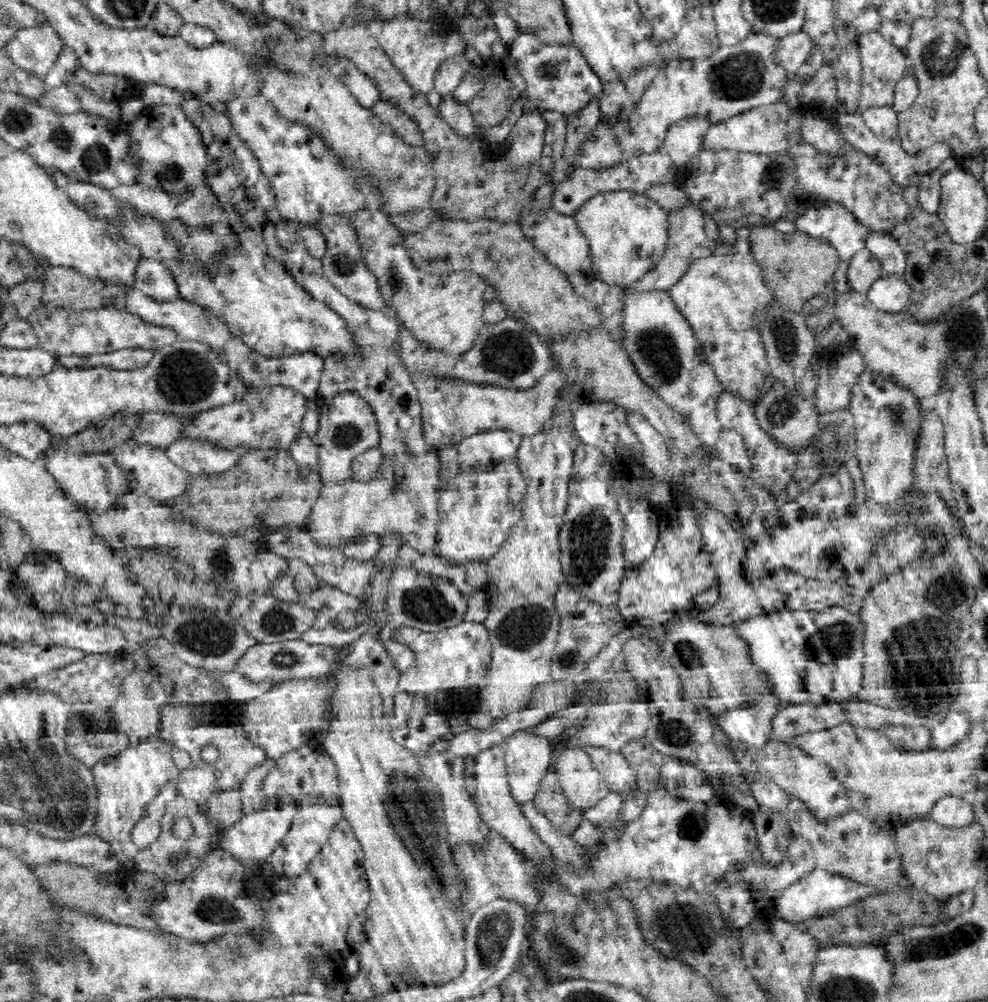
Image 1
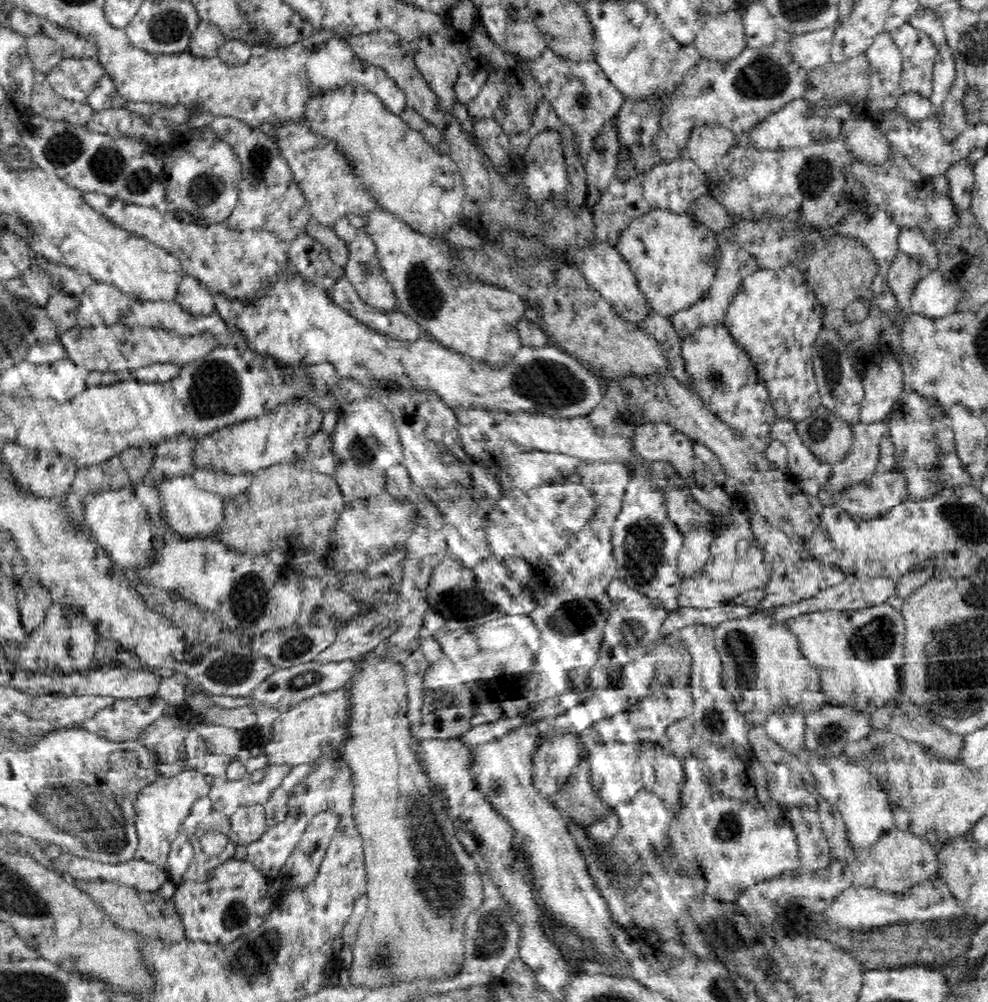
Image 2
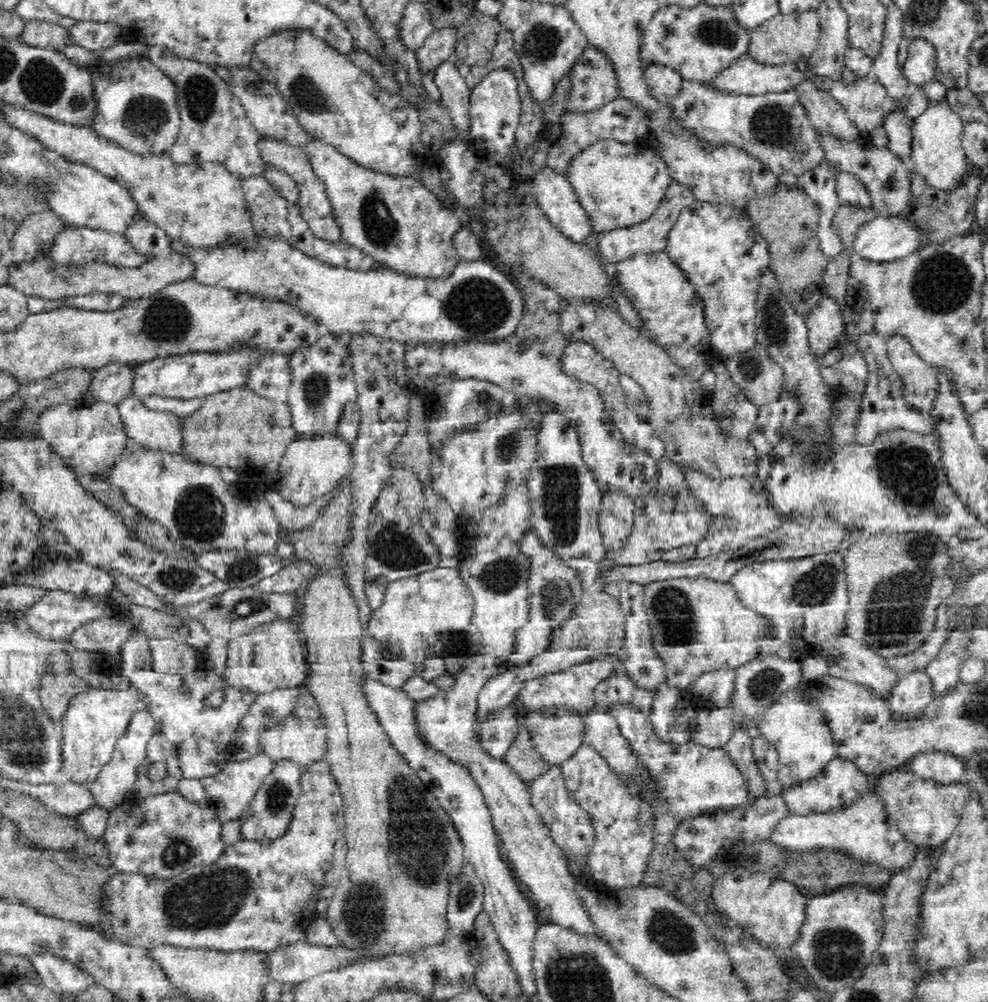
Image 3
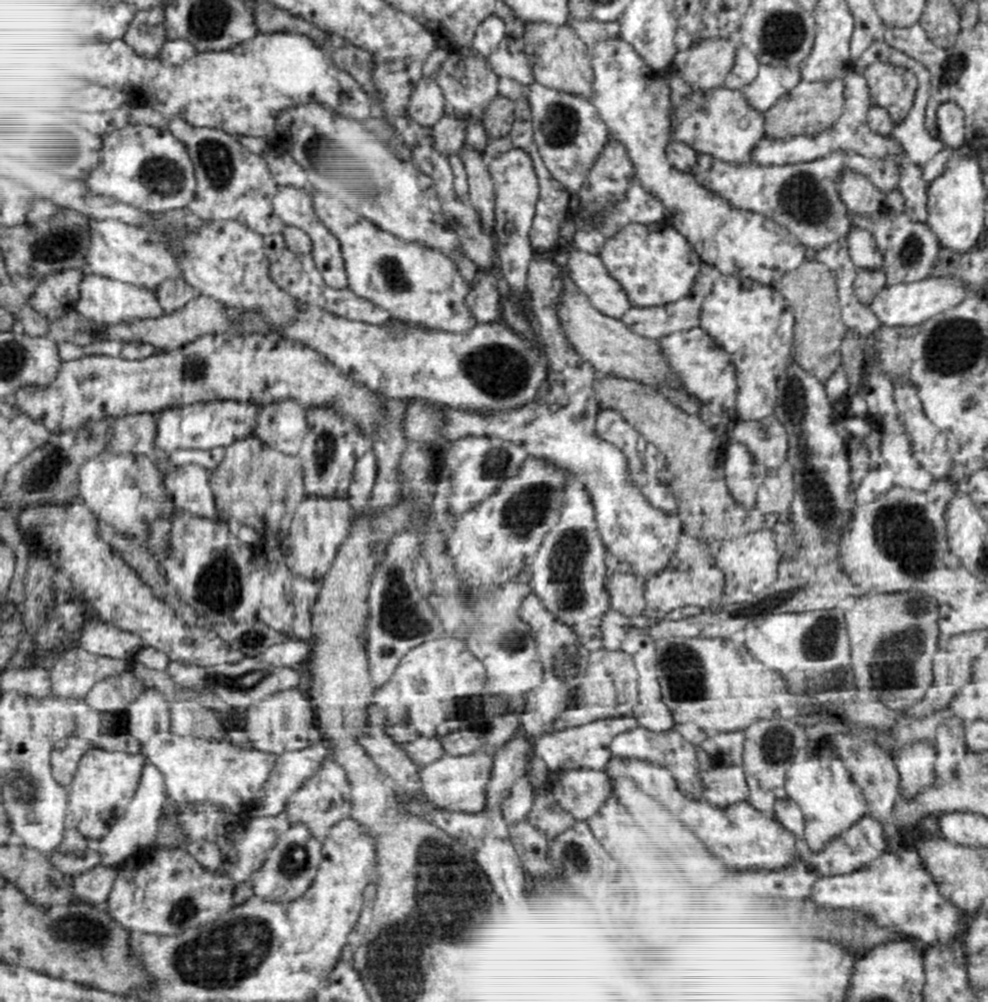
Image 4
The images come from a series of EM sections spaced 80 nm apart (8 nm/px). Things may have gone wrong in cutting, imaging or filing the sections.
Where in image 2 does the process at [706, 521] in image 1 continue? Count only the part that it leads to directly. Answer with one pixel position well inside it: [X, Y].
[791, 581]

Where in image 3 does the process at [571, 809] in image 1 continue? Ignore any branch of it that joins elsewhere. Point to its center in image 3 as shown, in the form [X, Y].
[523, 756]

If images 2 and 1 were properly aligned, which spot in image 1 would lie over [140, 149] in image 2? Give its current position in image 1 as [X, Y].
[94, 126]

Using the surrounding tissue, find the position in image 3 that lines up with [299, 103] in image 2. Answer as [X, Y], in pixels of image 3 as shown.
[243, 35]

